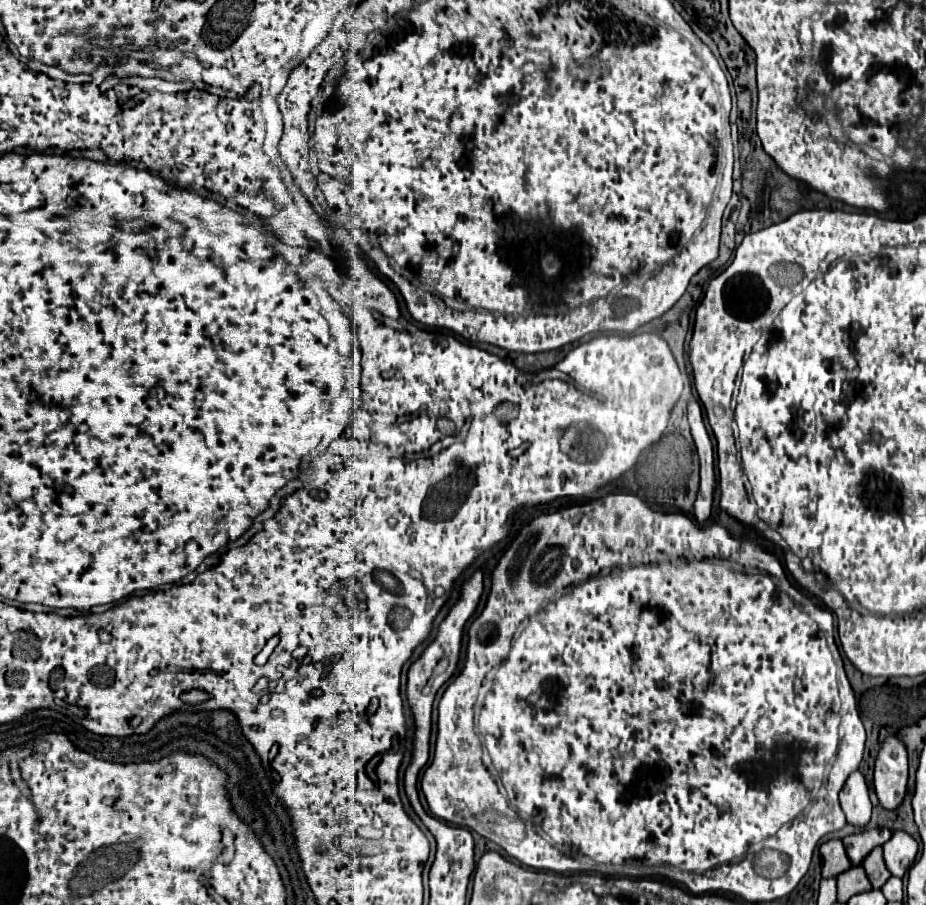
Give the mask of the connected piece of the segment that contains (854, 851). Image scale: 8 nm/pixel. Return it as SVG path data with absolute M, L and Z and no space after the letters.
M864 829L862 833L844 837L844 847L848 853L848 859L852 865L862 865L862 861L868 857L868 853L874 847L884 845L892 833L888 829Z

